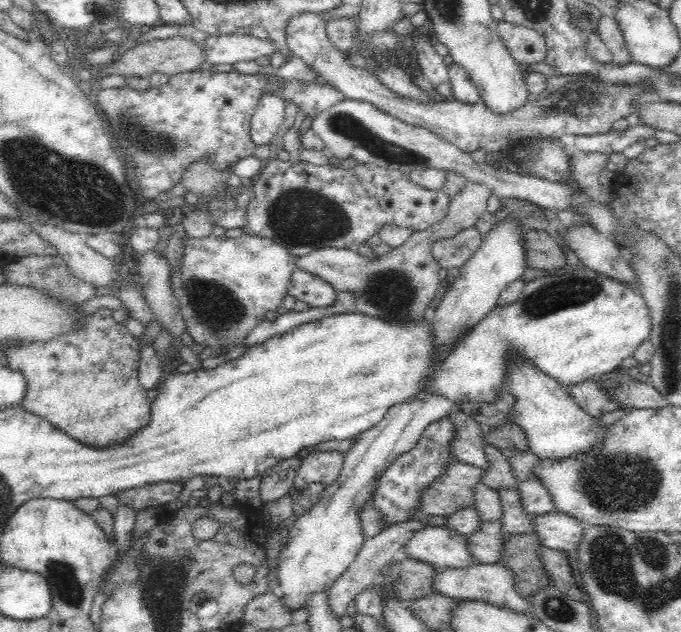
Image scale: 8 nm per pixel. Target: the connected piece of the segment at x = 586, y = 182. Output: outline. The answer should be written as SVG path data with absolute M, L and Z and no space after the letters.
M577 152L571 155L572 179L582 188L582 191L592 200L608 203L612 193L602 188L599 182L600 172L608 164L607 154L600 152Z

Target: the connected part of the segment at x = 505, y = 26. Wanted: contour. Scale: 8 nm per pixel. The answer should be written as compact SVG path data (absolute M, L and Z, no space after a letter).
M504 19L496 22L497 33L503 44L509 49L511 56L518 62L528 64L540 62L546 56L545 39L531 28L515 25Z

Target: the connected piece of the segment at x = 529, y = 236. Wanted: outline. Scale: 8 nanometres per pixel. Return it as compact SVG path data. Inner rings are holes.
M528 229L522 237L526 247L526 264L530 269L540 268L549 272L565 266L566 251L546 231Z

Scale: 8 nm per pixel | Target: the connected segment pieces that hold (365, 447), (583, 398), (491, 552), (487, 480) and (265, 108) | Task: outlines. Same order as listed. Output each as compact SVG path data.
M421 393L413 402L397 404L396 407L390 408L390 411L384 416L384 419L373 428L366 430L362 435L357 436L358 441L350 448L345 455L344 465L338 482L326 485L326 490L320 498L320 502L316 506L312 506L308 512L300 516L294 525L289 528L289 540L282 545L278 552L278 562L276 569L277 588L280 590L280 602L286 612L294 612L306 606L306 602L318 594L318 592L326 592L334 581L352 564L358 549L365 541L362 535L362 528L358 523L356 511L366 503L371 502L371 494L377 476L388 466L390 462L408 452L410 448L414 448L414 444L418 442L420 434L424 432L424 428L428 424L432 424L434 420L440 420L449 416L453 411L458 411L459 406L454 405L450 400L440 396L430 395L430 393Z
M596 378L585 384L568 386L567 389L580 407L595 418L600 418L602 415L620 408L610 402L610 397L600 389L600 386L596 385Z
M500 521L486 522L479 532L467 537L468 549L482 564L500 564L506 548L506 537Z
M489 445L487 447L487 456L491 468L484 471L482 482L497 491L518 490L518 479L514 475L507 454Z
M264 94L249 124L249 135L255 146L268 145L284 120L284 101Z

